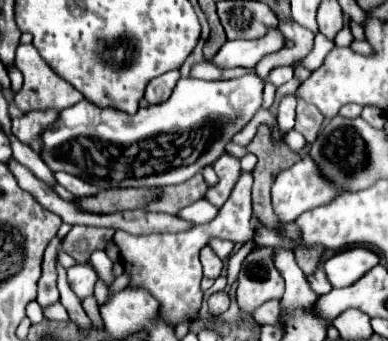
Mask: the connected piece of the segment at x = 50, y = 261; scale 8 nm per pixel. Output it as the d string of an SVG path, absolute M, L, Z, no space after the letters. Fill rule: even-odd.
M54 238L46 252L44 252L44 260L42 260L42 276L38 280L38 298L36 302L46 308L54 302L58 302L58 288L56 288L56 254L58 254L58 248L60 248L60 240Z

